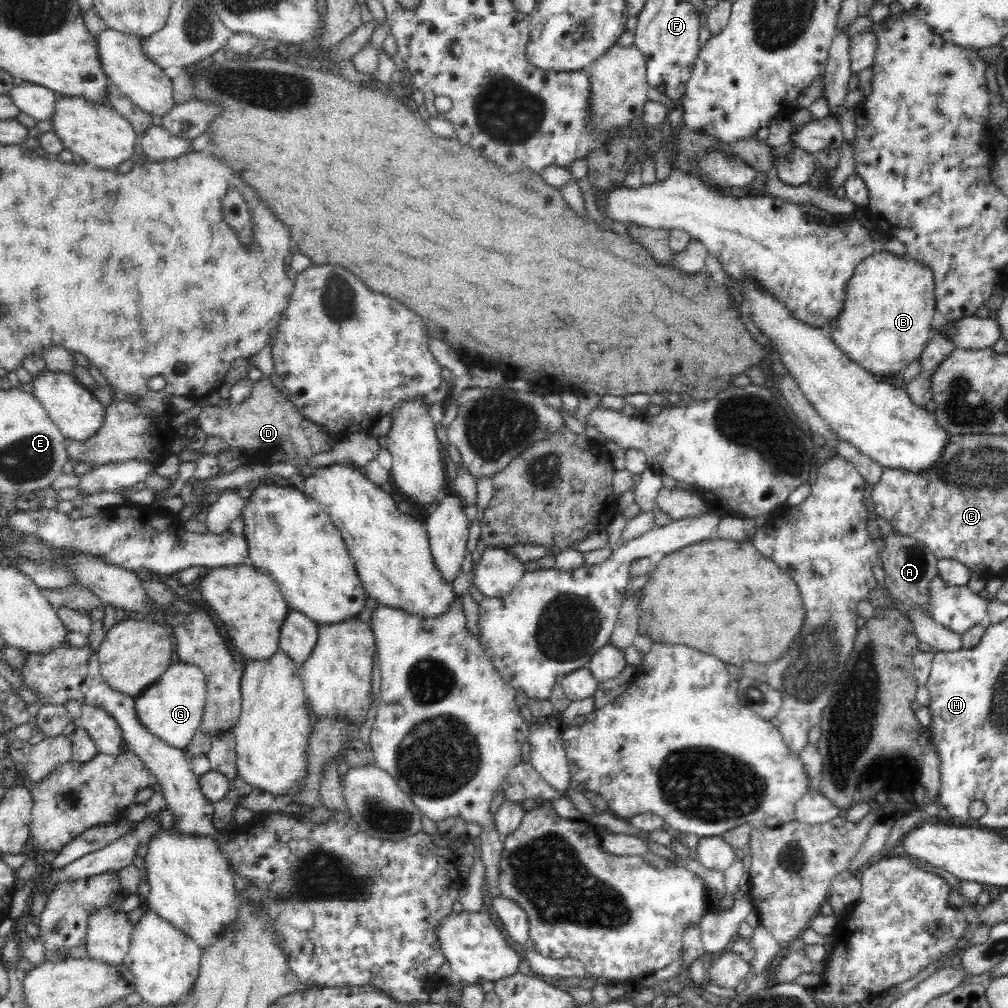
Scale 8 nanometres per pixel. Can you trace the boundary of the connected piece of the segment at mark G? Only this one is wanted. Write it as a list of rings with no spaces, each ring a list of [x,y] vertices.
[[[175,659],[151,688],[136,698],[138,721],[154,737],[177,749],[187,744],[199,731],[207,702],[207,685],[203,673],[194,665]]]

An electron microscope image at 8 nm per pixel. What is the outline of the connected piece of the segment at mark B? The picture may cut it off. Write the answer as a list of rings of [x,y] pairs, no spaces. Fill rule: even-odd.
[[[874,252],[848,278],[844,299],[842,313],[825,329],[852,362],[888,380],[921,356],[936,309],[932,269],[890,252]]]

